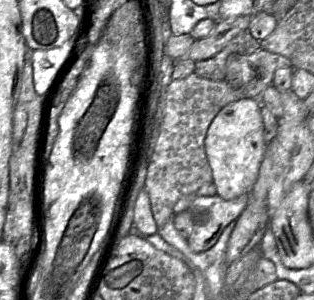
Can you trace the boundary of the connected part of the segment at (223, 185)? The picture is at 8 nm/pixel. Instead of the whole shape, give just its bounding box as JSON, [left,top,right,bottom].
[204,98,267,200]

